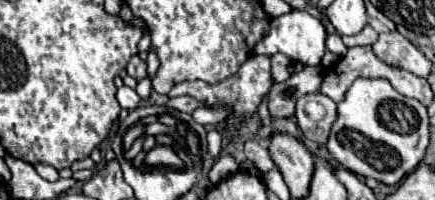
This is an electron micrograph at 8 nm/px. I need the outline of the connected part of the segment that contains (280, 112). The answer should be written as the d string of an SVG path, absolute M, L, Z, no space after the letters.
M305 66L281 84L273 84L269 96L269 110L277 118L289 118L295 112L295 102L305 94L317 94L323 82L323 66Z

